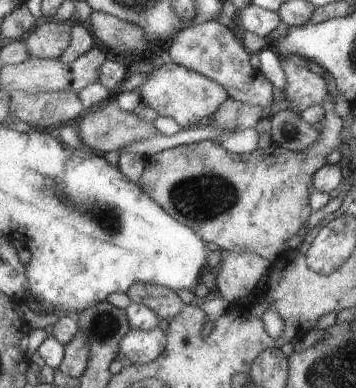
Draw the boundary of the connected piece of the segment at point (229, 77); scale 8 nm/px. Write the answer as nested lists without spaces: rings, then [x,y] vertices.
[[[217,21],[200,22],[183,29],[167,43],[166,53],[170,61],[184,66],[201,76],[210,78],[227,89],[230,99],[260,108],[272,106],[273,85],[255,71],[250,64],[249,52],[244,48],[237,31]]]

